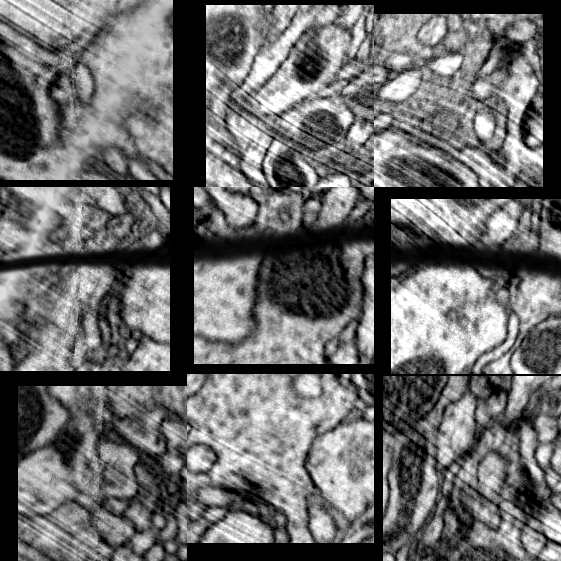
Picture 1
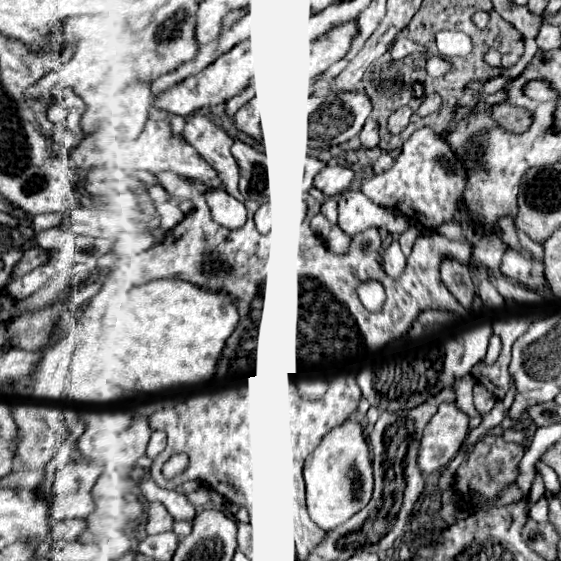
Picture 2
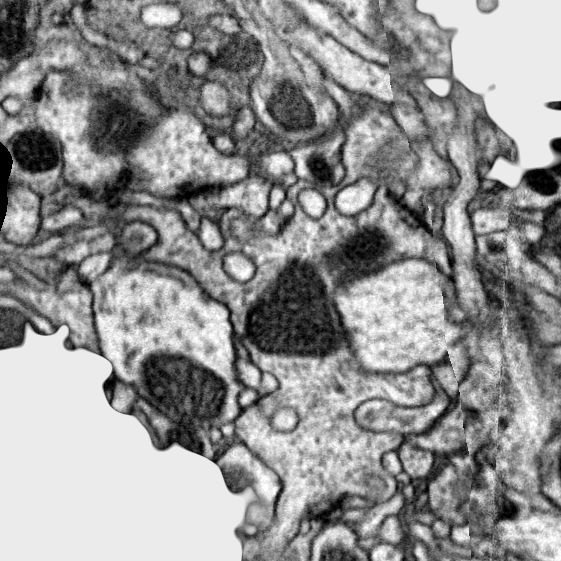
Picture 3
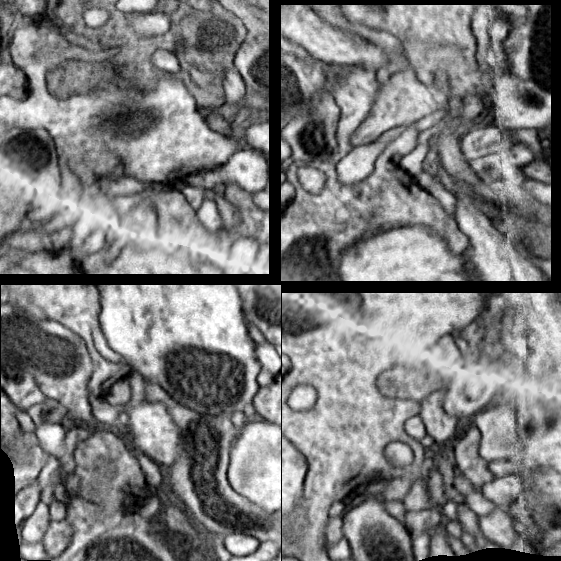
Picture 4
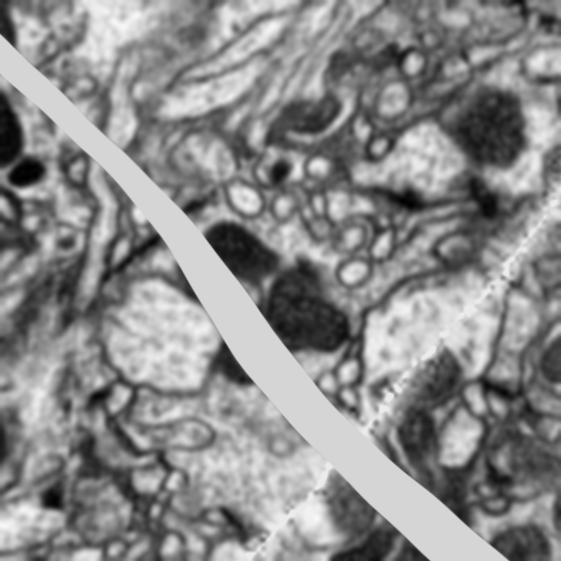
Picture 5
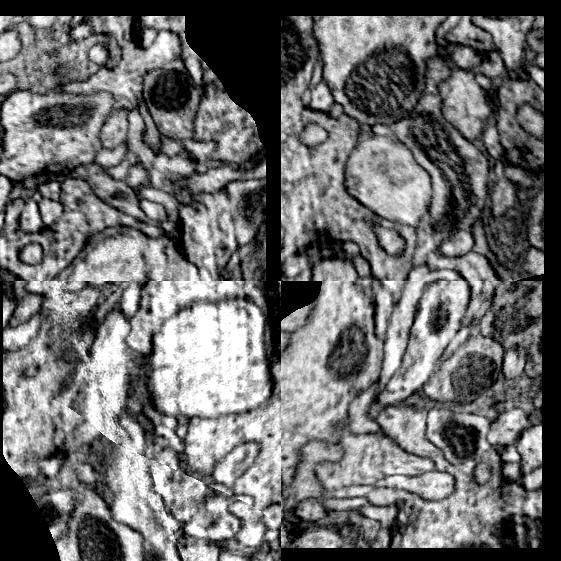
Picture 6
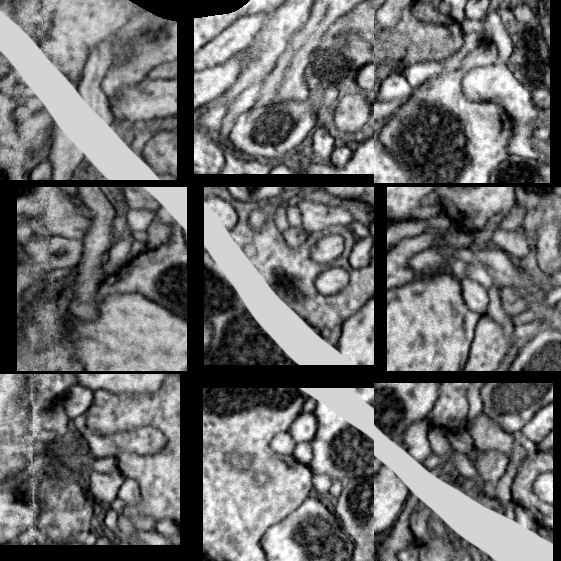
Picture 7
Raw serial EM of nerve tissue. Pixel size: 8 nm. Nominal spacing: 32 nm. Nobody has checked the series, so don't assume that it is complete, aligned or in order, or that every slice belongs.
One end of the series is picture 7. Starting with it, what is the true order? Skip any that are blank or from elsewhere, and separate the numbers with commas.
7, 5, 3, 2, 4, 6, 1

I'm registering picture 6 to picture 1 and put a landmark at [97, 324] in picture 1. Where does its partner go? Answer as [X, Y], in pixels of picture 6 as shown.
[136, 421]

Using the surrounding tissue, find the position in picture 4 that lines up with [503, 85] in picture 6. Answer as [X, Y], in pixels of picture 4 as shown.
[105, 433]

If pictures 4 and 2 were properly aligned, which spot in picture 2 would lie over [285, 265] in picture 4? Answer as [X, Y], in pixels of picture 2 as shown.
[336, 302]

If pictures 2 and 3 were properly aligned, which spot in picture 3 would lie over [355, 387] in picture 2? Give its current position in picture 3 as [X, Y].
[240, 418]

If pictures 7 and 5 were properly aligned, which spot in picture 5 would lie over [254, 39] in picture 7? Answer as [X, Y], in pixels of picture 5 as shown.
[275, 41]

